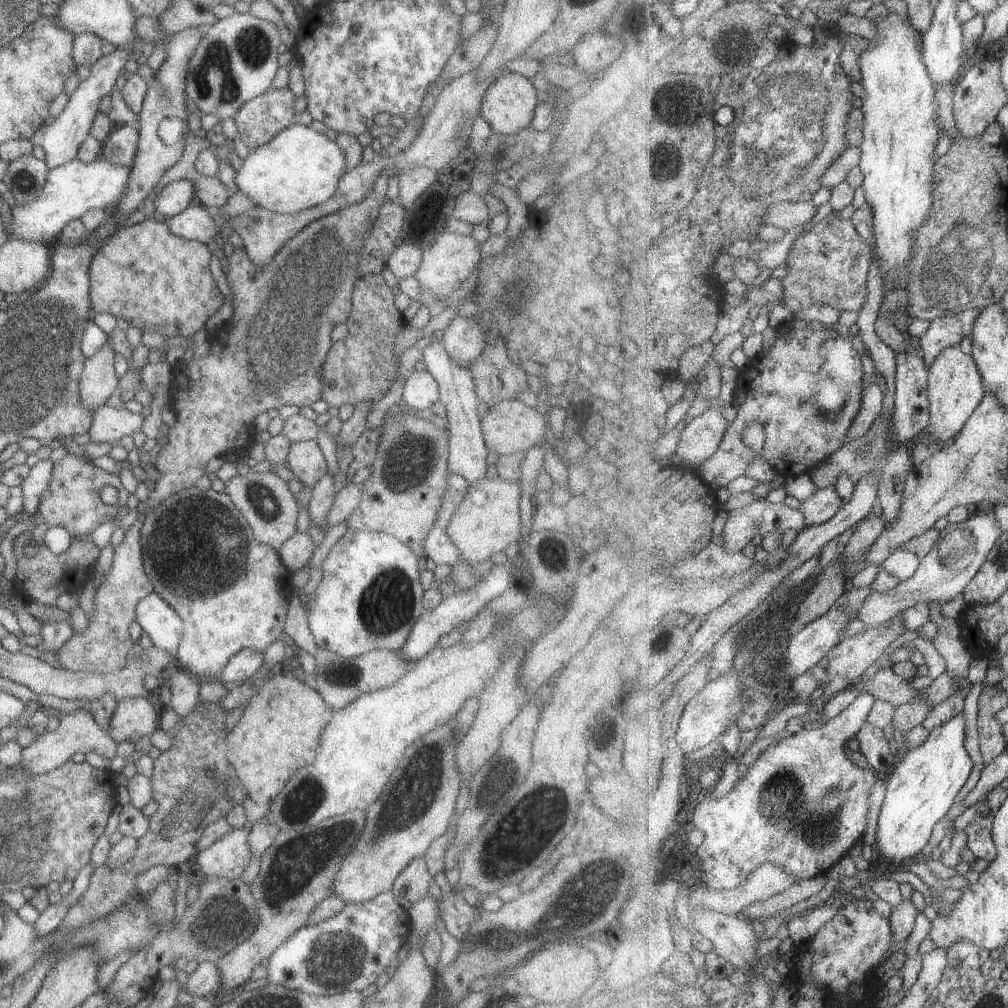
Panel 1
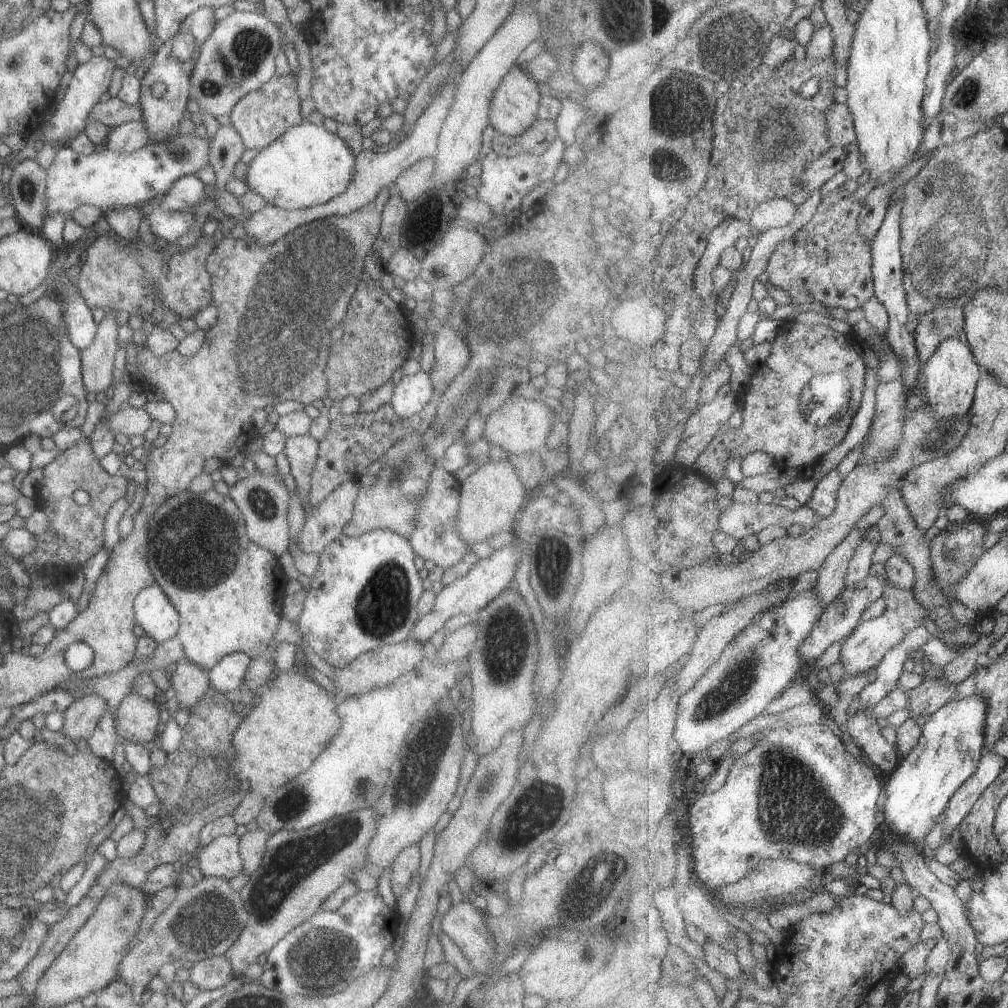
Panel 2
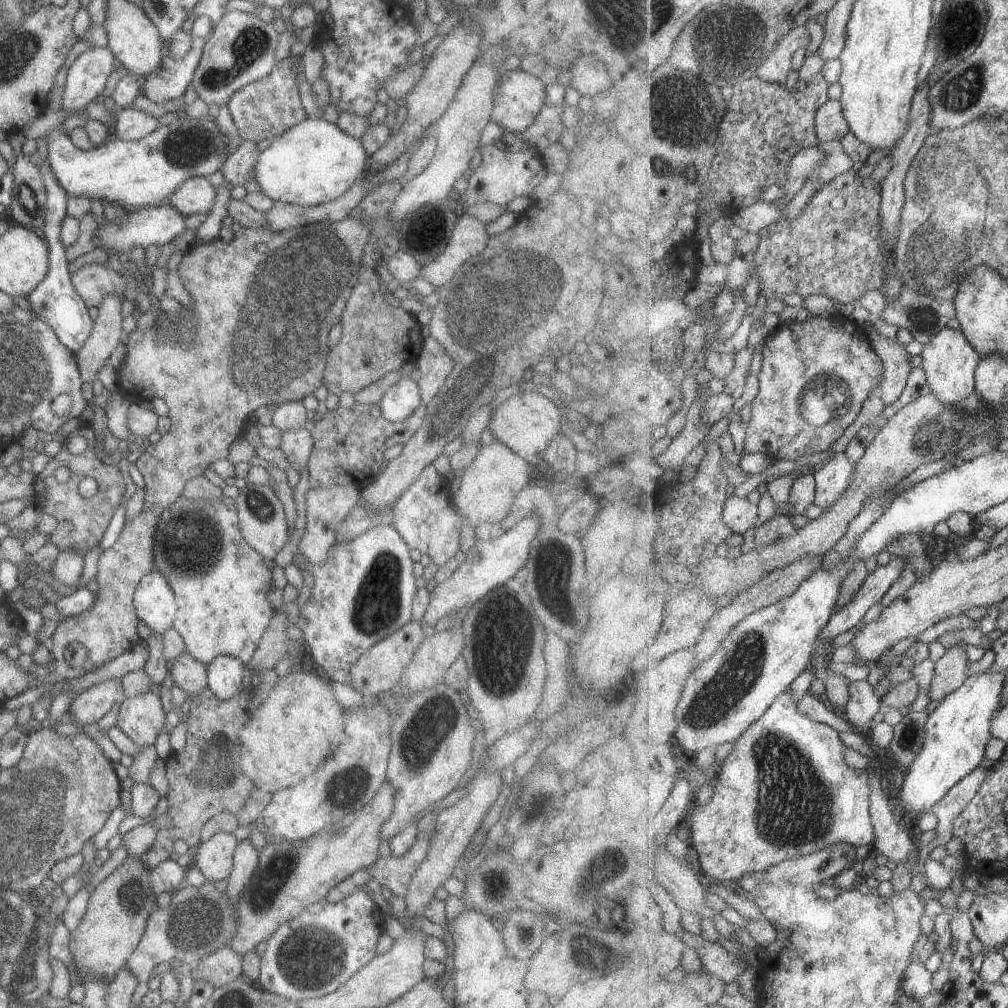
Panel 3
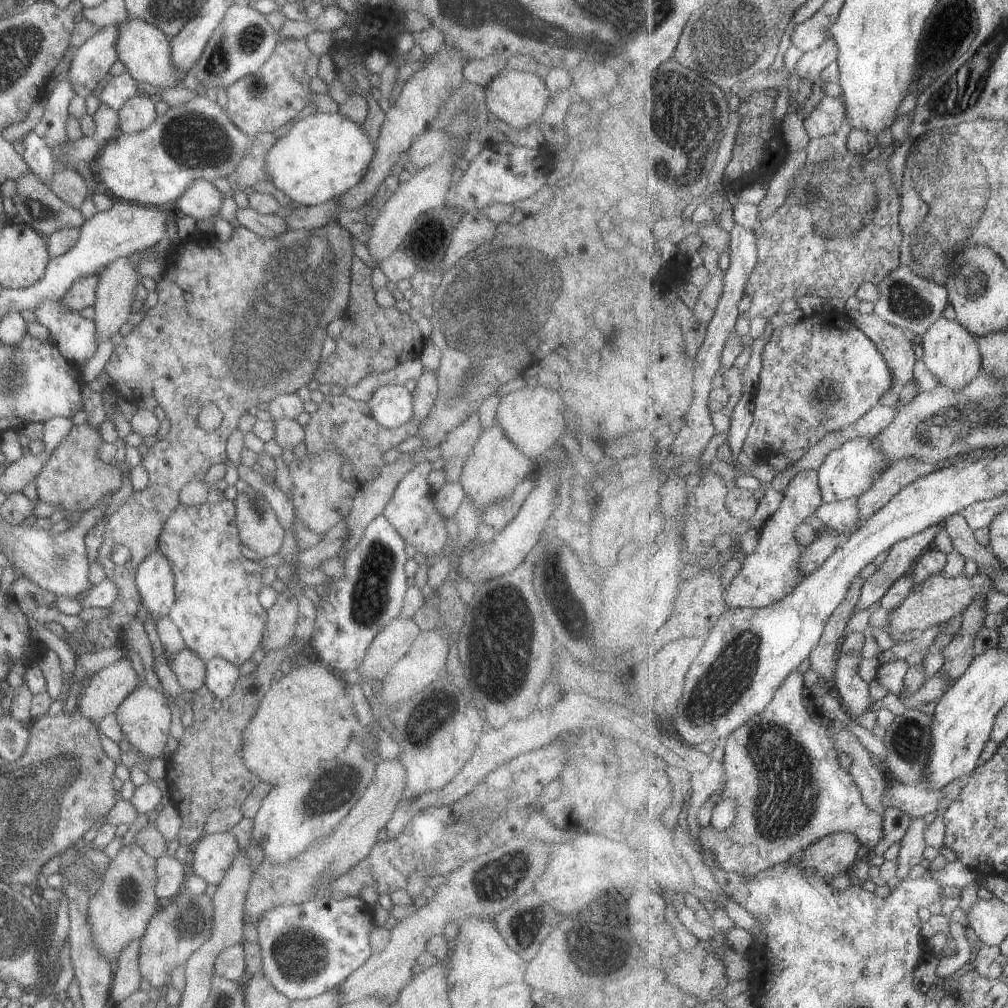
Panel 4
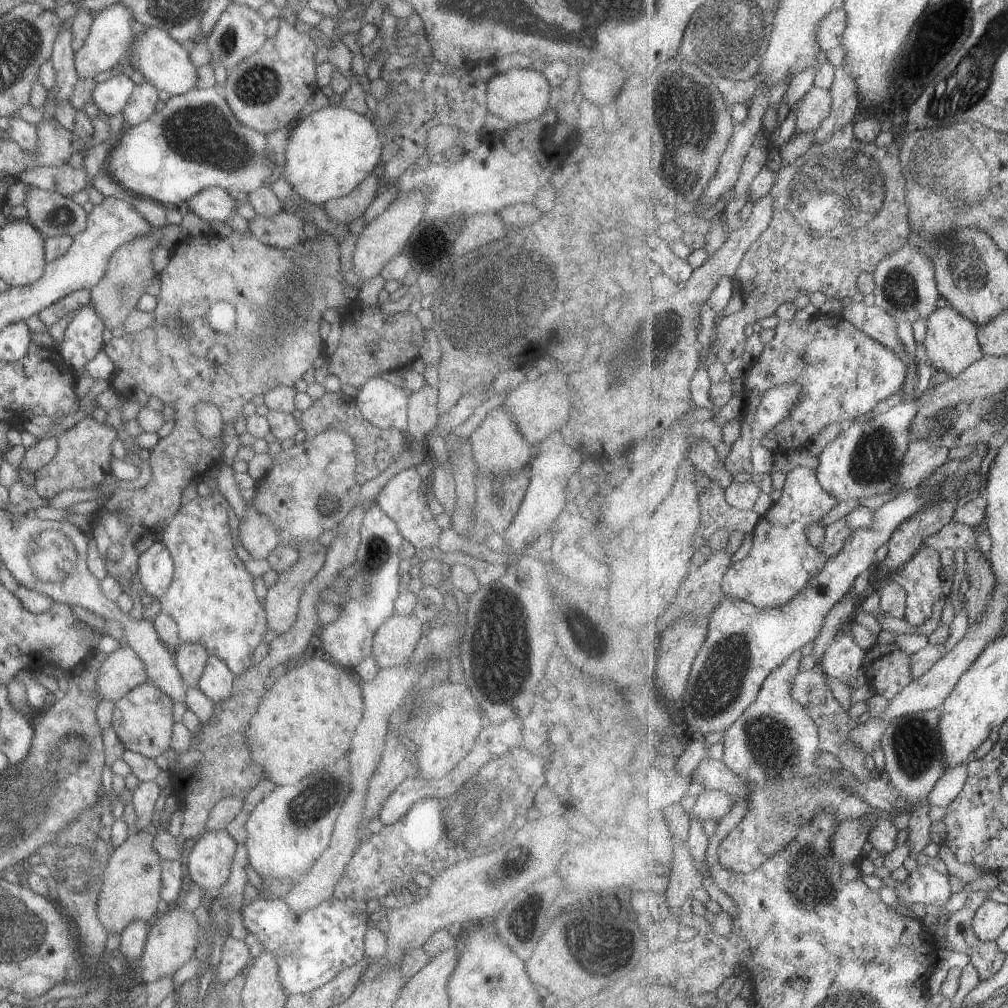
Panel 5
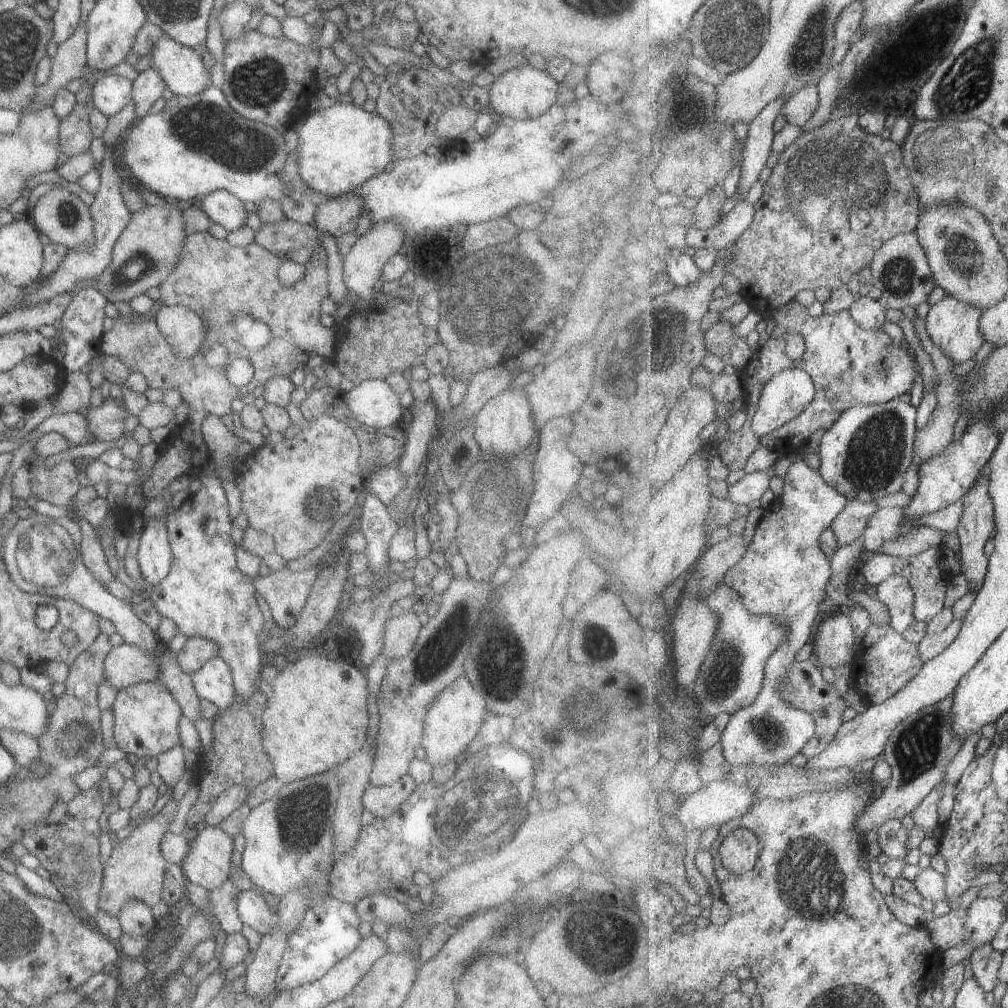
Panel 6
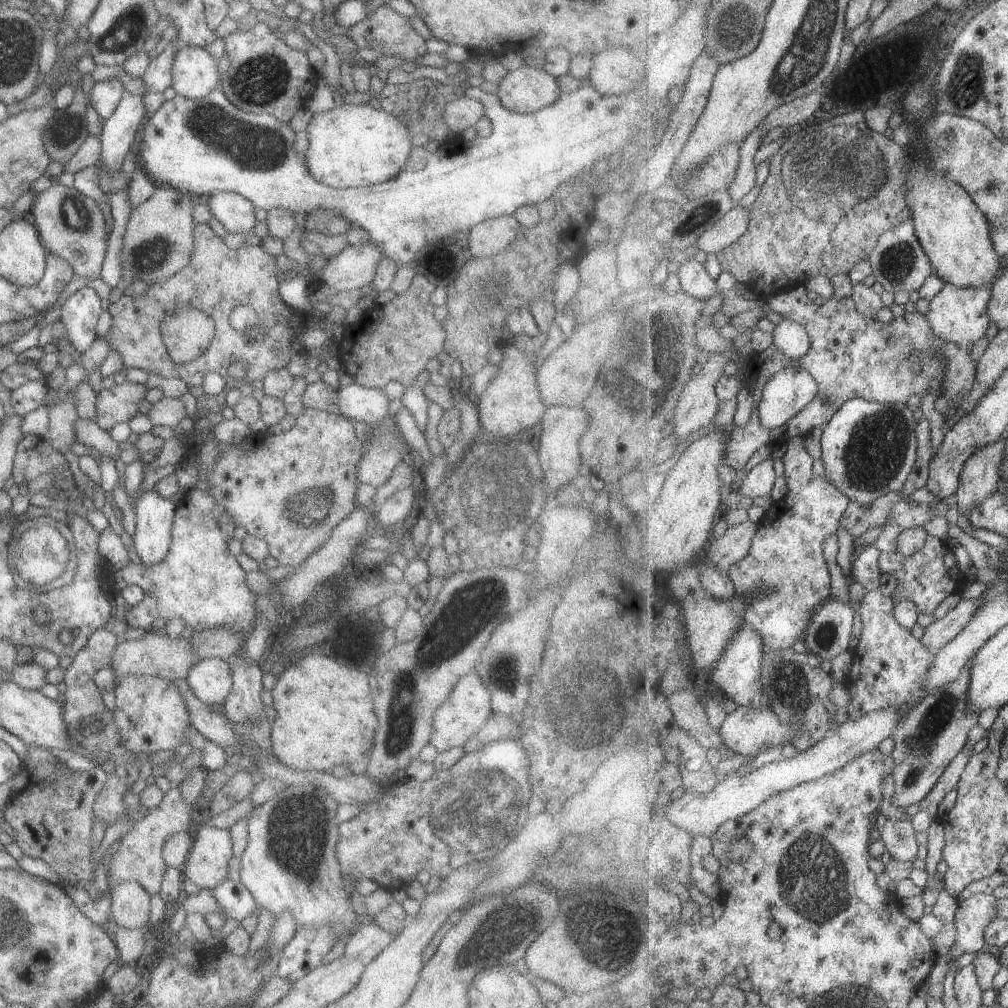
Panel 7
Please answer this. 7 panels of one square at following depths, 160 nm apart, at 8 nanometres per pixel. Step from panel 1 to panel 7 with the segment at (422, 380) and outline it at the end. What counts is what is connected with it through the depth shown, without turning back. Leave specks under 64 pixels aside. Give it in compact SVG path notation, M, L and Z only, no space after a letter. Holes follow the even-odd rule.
M351 382L347 386L339 386L333 398L334 411L345 419L373 424L387 414L389 400L380 388L361 387Z

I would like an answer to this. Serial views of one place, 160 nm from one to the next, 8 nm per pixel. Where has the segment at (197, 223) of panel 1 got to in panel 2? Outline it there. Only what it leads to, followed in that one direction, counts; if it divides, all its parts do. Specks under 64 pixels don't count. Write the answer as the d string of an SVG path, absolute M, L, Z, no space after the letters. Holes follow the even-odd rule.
M157 203L147 216L150 230L157 239L172 243L181 235L189 232L196 223L193 211L166 211Z

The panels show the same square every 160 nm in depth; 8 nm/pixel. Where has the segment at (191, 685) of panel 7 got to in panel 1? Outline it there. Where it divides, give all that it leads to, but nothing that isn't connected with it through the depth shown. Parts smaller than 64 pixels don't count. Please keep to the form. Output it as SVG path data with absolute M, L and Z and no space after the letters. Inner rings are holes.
M243 649L233 654L223 664L223 668L214 677L217 681L225 684L231 682L244 682L254 677L256 671L262 666L263 656L259 652Z

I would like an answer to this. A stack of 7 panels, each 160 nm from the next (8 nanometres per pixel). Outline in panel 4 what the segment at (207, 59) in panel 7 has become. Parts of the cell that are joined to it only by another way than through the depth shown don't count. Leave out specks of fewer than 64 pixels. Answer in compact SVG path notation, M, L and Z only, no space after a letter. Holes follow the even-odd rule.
M129 20L117 25L117 40L115 53L117 60L125 67L126 73L136 83L147 83L160 91L173 86L181 86L182 73L173 68L169 49L170 39L159 28L143 22L143 20Z

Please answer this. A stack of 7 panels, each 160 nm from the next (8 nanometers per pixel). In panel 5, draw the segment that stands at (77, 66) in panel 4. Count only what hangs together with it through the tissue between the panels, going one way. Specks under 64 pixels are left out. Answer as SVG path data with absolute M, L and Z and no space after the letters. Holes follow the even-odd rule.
M120 1L101 8L92 15L92 22L83 45L73 54L73 67L75 75L78 78L93 79L97 74L103 71L109 71L120 59L125 57L125 52L133 40L131 24L133 16L129 8L125 8Z

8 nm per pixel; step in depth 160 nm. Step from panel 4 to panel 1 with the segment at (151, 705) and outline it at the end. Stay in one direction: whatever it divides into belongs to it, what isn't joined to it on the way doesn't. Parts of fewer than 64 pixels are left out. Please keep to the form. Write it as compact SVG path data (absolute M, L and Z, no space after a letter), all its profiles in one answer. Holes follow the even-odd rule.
M126 697L116 702L107 735L116 744L126 741L135 743L142 736L149 736L159 726L159 719L153 706L146 698Z

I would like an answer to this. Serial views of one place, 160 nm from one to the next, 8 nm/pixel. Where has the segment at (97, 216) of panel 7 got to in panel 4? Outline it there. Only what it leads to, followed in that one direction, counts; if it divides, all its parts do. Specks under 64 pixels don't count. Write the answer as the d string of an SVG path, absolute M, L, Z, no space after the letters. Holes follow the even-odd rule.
M27 174L23 178L15 180L15 194L11 197L16 215L21 219L22 223L29 226L34 232L45 238L61 228L79 228L83 224L83 216L77 208L67 206L54 196L45 185L37 179L33 174Z

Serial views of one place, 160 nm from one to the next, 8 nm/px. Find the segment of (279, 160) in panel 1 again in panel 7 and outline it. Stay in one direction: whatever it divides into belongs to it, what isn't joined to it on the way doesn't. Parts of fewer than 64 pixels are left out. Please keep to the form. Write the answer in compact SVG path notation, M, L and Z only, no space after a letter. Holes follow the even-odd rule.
M367 103L341 104L341 106L334 106L327 110L327 112L315 114L312 120L309 120L304 132L307 132L307 138L309 138L304 155L307 172L313 180L337 189L363 187L367 184L389 180L396 176L397 172L400 172L403 164L409 158L409 152L411 152L410 139L412 134L407 130L407 126L398 122L393 114L389 114L381 108L375 110Z

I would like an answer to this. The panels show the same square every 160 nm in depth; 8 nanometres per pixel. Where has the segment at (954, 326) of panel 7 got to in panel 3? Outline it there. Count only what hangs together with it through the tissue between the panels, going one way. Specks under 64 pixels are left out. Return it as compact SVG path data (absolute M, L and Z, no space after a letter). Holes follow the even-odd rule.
M945 327L923 346L922 369L931 392L947 406L960 403L963 399L976 392L976 370L980 366L980 352L968 341L965 333Z

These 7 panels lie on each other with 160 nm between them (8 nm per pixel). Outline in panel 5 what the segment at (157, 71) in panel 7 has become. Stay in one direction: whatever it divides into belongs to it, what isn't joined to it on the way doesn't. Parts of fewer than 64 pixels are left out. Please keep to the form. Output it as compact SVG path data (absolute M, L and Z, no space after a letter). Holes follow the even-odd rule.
M147 80L141 84L134 84L129 100L120 112L128 127L136 126L152 116L157 100L157 88L154 88L153 84Z

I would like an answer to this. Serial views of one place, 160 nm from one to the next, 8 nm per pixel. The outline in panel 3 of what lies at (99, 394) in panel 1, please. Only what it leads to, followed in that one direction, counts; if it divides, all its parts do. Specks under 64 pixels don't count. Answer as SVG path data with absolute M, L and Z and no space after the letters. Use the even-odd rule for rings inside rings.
M105 295L96 306L92 329L85 342L74 352L74 359L82 382L91 384L98 370L106 364L108 356L121 338L121 299Z

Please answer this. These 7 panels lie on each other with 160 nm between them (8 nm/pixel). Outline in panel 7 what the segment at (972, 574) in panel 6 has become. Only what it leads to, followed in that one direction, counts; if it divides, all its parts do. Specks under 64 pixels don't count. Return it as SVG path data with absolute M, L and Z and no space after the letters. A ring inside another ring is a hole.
M1004 435L1001 440L977 450L964 465L956 496L958 511L967 518L970 517L973 508L977 508L987 496L998 492L1003 484L1001 464L1005 460L1005 454L1007 454L1007 438Z

